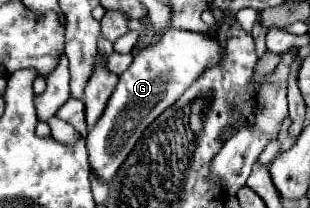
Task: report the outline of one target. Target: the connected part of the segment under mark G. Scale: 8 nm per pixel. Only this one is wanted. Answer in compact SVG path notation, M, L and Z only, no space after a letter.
M176 28L164 30L158 40L134 54L130 68L120 74L118 86L104 110L104 116L86 136L88 162L94 174L100 180L110 182L146 126L168 106L172 106L184 94L184 90L188 90L188 86L192 86L192 82L204 74L204 70L220 64L222 54L224 46L216 42L216 34L200 34Z

